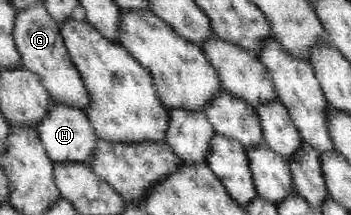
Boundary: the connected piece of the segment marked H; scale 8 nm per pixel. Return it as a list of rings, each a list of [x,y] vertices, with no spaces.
[[[51,99],[49,113],[45,115],[45,119],[41,119],[41,123],[37,123],[35,129],[37,129],[49,158],[54,163],[63,161],[89,163],[97,154],[97,132],[93,129],[89,116],[81,109],[64,103],[57,103]]]

